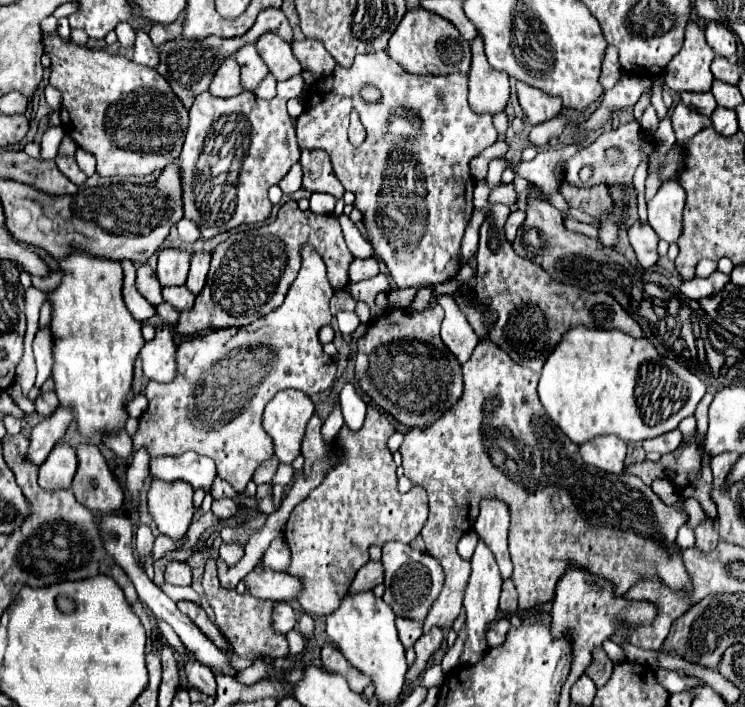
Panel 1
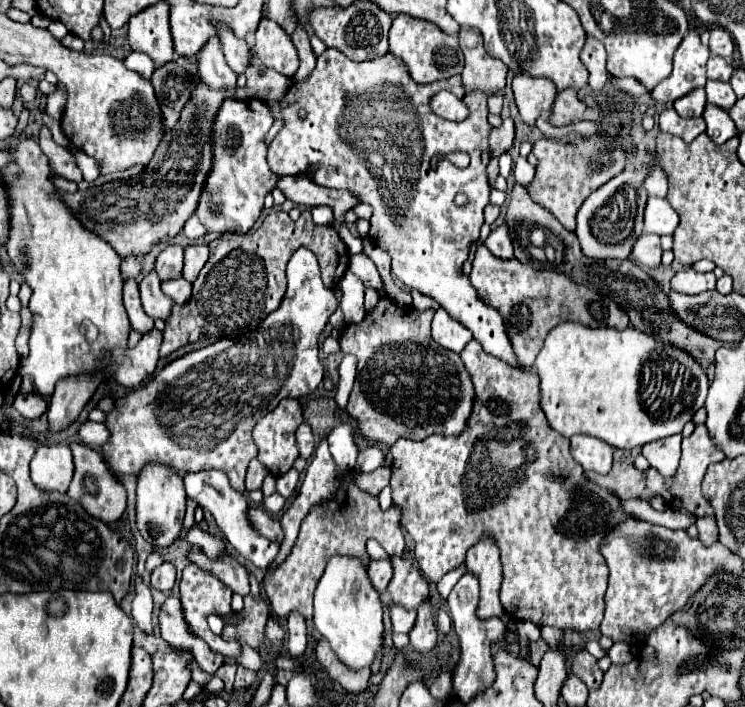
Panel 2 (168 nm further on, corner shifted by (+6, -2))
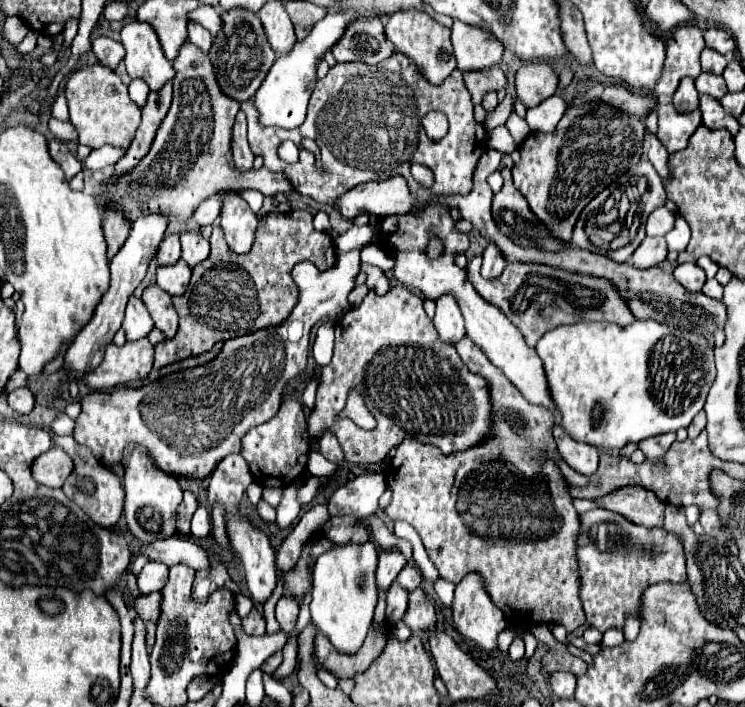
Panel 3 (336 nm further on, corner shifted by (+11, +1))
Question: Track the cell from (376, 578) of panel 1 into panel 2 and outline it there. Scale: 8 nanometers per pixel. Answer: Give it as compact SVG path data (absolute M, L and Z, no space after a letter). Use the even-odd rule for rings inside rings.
M372 560L368 564L368 574L370 574L370 580L372 580L374 588L378 592L384 592L386 586L388 586L388 582L392 580L394 570L392 570L390 560Z

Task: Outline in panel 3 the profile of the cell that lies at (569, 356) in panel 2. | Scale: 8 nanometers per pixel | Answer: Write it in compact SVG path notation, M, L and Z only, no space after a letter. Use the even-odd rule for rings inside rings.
M607 321L561 325L547 331L537 341L537 355L543 361L551 399L561 413L561 425L573 439L599 449L623 449L627 443L639 443L655 435L687 427L703 409L707 391L715 379L713 349L707 339L687 333L677 337L687 343L673 343L673 327L657 321L635 321L619 327Z

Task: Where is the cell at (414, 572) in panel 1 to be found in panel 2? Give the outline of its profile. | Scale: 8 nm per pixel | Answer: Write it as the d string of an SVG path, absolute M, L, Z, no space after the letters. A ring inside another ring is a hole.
M390 558L394 566L394 578L388 586L392 602L402 604L408 610L416 610L428 598L428 582L412 562L404 558Z

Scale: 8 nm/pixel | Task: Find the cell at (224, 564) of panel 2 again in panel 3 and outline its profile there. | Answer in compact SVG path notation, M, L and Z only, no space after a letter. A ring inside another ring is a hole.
M173 535L163 541L155 541L147 547L147 557L159 563L165 563L169 567L183 563L193 569L205 569L209 567L209 553L189 537Z

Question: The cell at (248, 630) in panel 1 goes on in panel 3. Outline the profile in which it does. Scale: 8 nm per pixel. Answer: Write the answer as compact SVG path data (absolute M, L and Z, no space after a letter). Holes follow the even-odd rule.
M253 607L251 613L243 619L243 627L249 635L263 635L265 633L265 619L257 607Z

